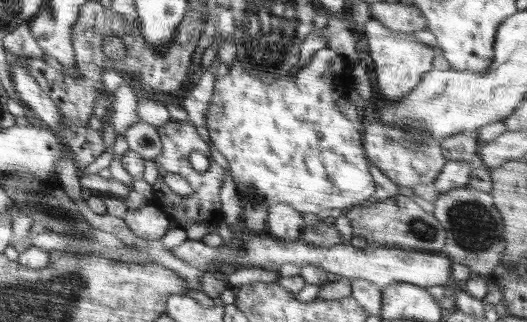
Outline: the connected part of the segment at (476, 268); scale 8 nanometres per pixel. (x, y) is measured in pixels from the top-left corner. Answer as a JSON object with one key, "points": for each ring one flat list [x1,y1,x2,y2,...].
{"points":[[470,186,456,187,444,193,438,193,434,200,436,216,444,231,446,245,443,251,454,263,466,265,473,275,486,278,495,277,504,254,504,220,498,208,494,206,489,192,482,192]]}

